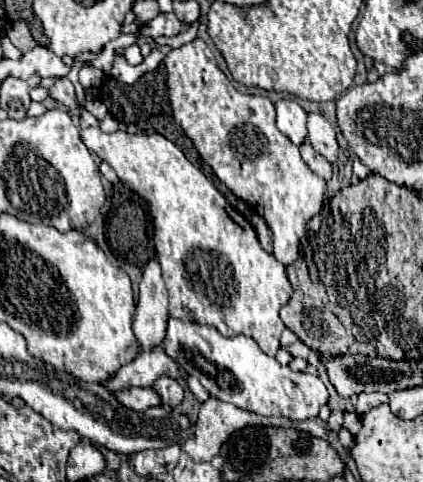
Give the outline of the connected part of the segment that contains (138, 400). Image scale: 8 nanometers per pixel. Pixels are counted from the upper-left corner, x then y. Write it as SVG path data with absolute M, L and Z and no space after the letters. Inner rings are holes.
M132 387L132 389L116 393L116 399L124 407L130 407L134 411L146 411L150 407L162 405L162 397L152 387Z

